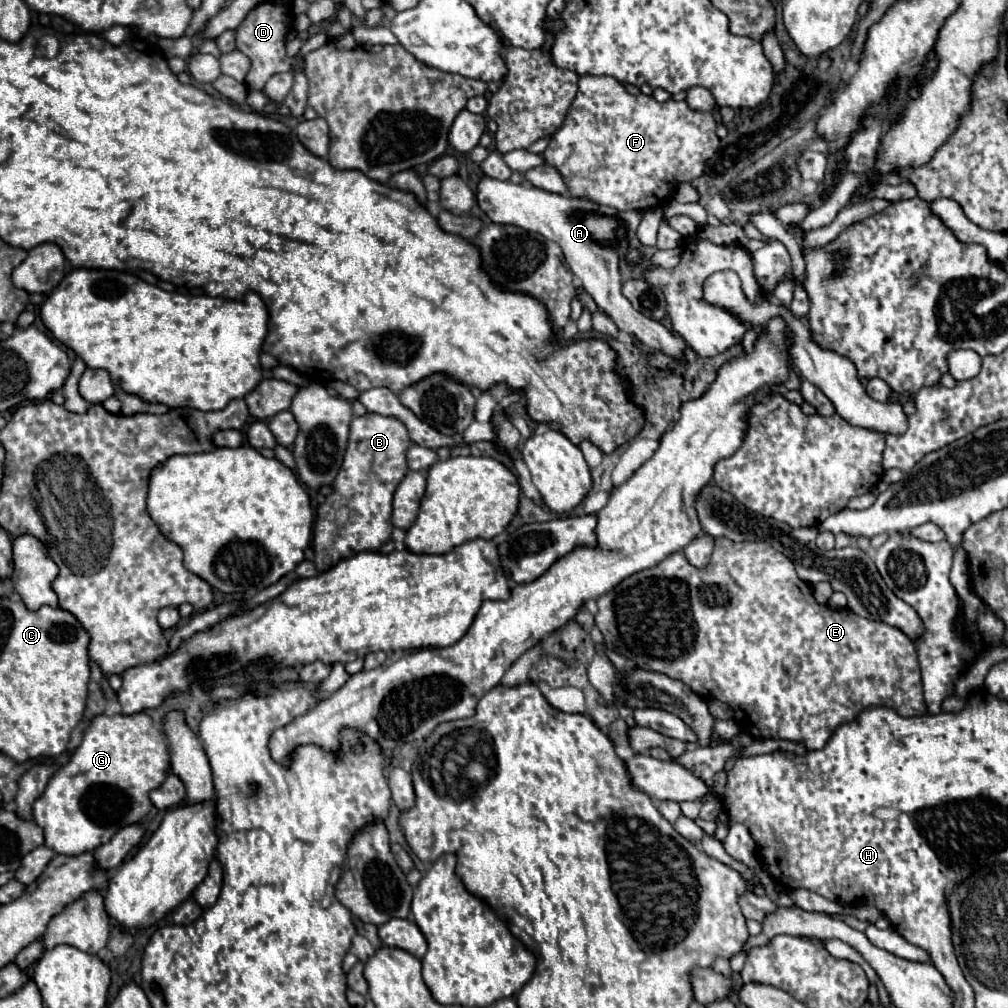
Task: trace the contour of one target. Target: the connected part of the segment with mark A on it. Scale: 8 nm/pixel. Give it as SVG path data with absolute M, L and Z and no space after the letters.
M483 175L477 183L477 203L485 211L485 215L497 225L515 225L559 243L563 249L563 257L573 275L581 281L581 287L591 293L593 301L607 317L613 319L619 331L635 335L635 339L649 349L663 351L673 359L683 359L683 339L673 331L665 329L659 321L653 321L635 311L621 293L619 261L621 255L627 253L627 249L631 247L639 221L643 219L639 211L617 211L587 199L573 199L559 193L543 191L533 185L515 185L511 181L499 181L487 175Z

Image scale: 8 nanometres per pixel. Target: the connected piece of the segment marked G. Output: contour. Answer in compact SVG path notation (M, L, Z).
M147 713L95 715L81 745L33 803L33 819L45 831L45 845L55 853L81 855L107 843L121 827L147 815L149 791L163 783L167 771L167 737Z

